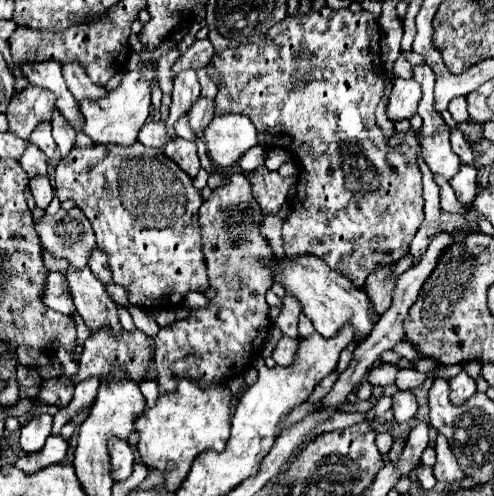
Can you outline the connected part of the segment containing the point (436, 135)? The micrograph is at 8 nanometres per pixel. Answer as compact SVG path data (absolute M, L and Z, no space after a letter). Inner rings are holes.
M417 64L413 66L413 78L421 84L423 88L423 98L419 102L419 114L423 118L421 126L421 146L423 146L423 160L431 168L433 174L441 174L443 178L451 180L461 166L459 156L453 152L451 142L449 142L449 128L445 120L441 118L439 112L433 108L433 84L435 84L435 74L429 66Z

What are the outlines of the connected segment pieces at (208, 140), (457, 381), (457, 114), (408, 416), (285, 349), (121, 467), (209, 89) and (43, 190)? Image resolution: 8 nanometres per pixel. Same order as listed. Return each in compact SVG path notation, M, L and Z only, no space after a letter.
M227 114L215 116L205 128L203 138L213 164L229 168L257 144L257 130L247 116Z
M465 372L451 378L449 386L451 386L451 392L449 392L451 404L457 404L457 406L461 406L465 400L469 400L475 394L475 380Z
M455 98L451 104L449 104L449 112L453 116L453 120L457 124L463 124L469 120L469 114L467 114L467 104L465 104L465 98Z
M397 392L393 396L393 412L397 422L409 422L417 414L417 400L413 392Z
M283 336L277 346L273 348L273 360L279 364L279 366L289 366L295 362L297 358L297 344L299 340L297 338L289 338L289 336Z
M109 440L109 454L113 462L113 480L127 480L135 464L135 452L127 440Z
M197 70L197 78L199 78L199 84L201 84L201 96L213 100L215 94L217 94L217 86L211 82L207 72L205 70Z
M35 176L35 178L31 180L29 188L31 188L31 194L33 194L35 204L45 210L45 208L49 206L49 202L53 200L53 196L55 196L49 178L47 178L47 176Z

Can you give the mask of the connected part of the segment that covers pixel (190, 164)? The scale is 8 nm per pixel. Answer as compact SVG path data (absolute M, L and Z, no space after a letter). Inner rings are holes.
M175 138L163 148L165 156L171 158L183 172L187 172L191 178L199 172L199 158L197 158L197 144L191 140Z

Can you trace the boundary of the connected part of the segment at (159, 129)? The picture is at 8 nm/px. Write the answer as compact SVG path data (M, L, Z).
M147 122L141 130L139 130L139 136L137 140L145 146L153 146L153 148L159 148L163 144L167 144L167 134L165 134L165 126L163 122Z

